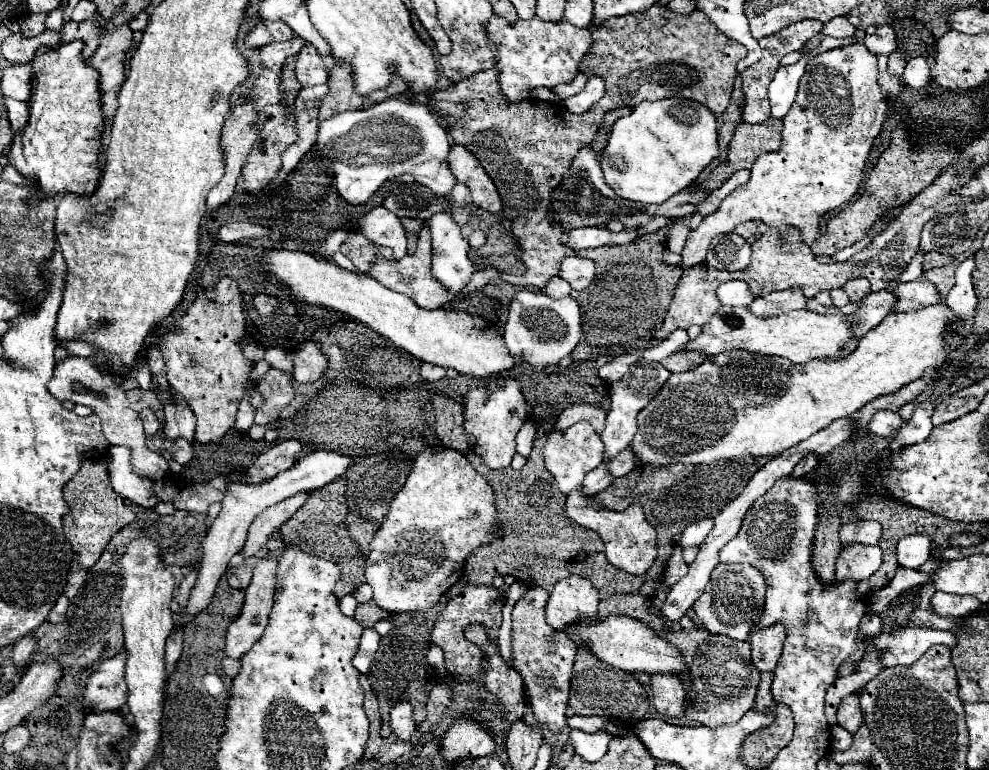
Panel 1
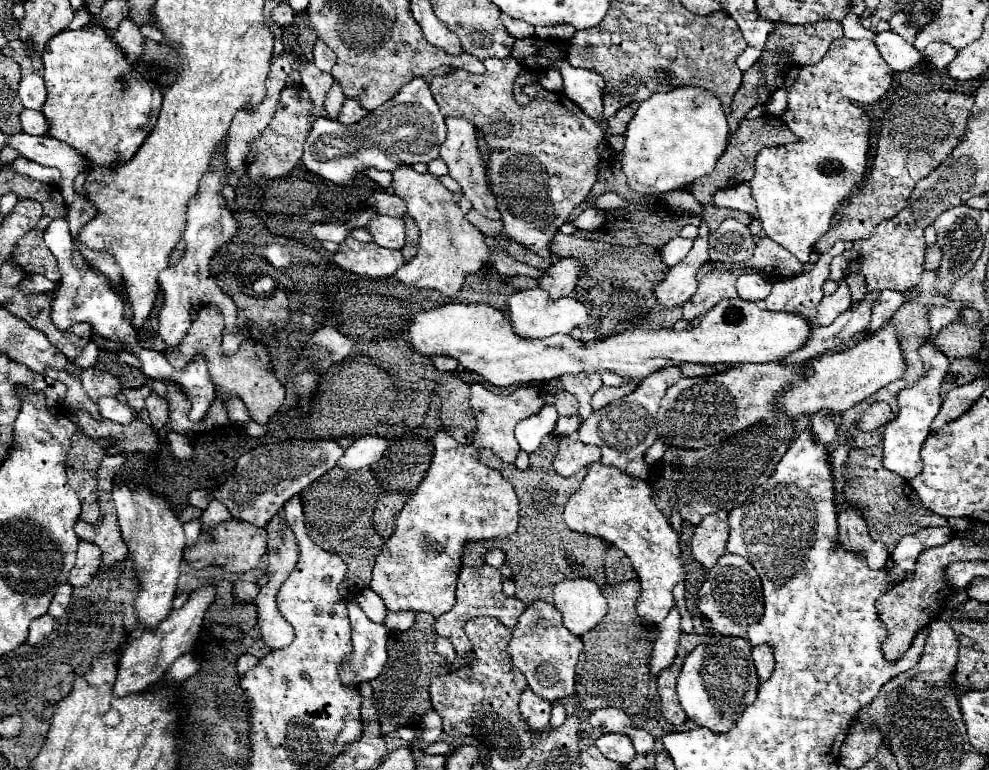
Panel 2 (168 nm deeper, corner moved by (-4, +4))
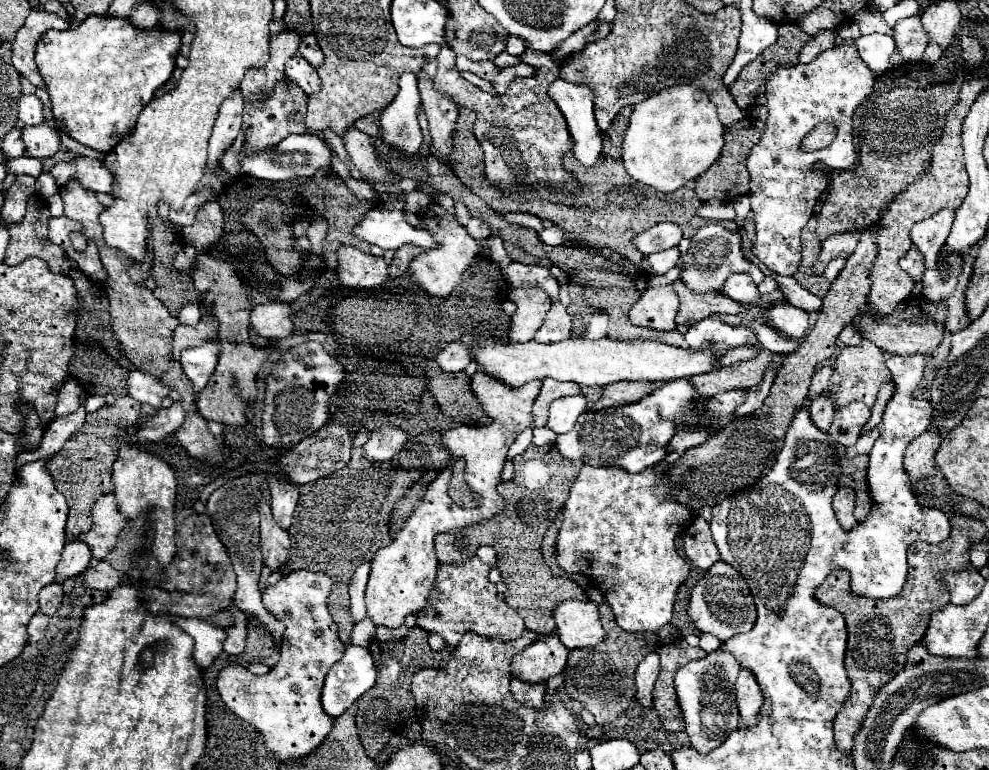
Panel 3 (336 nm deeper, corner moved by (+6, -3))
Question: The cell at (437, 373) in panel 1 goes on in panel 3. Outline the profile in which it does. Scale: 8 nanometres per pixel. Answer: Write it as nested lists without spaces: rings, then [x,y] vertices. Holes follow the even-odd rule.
[[[465,339],[447,343],[447,345],[439,351],[437,363],[439,363],[441,369],[447,371],[447,373],[465,371],[467,365],[471,363],[471,359],[469,359],[469,343],[465,343]]]

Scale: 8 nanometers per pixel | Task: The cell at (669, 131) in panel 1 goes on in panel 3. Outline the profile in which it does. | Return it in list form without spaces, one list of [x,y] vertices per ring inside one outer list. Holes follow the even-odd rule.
[[[673,85],[667,87],[649,99],[637,103],[631,113],[631,123],[623,139],[623,163],[627,173],[645,185],[655,187],[657,191],[671,193],[679,187],[683,187],[689,179],[695,179],[703,171],[707,171],[723,149],[723,125],[717,117],[717,107],[711,103],[711,99],[705,95],[705,91],[693,87],[693,85]]]

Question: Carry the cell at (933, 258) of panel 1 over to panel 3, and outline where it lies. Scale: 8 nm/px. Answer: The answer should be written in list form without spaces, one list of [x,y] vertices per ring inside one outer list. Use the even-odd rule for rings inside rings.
[[[913,245],[913,247],[909,249],[909,253],[899,261],[899,265],[901,265],[901,269],[907,271],[915,281],[921,281],[923,271],[925,271],[925,265],[923,265],[923,253],[921,253],[915,245]]]

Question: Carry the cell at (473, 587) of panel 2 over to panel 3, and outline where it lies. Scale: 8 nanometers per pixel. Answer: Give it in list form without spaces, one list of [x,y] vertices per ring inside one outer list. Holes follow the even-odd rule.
[[[477,555],[459,565],[439,563],[435,585],[429,593],[429,605],[421,615],[417,615],[417,625],[421,629],[429,629],[429,633],[443,635],[451,647],[455,647],[467,631],[489,639],[515,641],[525,631],[525,623],[517,611],[497,597],[499,593],[487,575],[489,565],[481,563]]]

